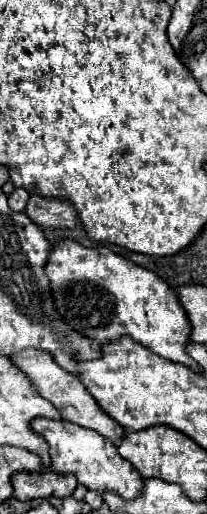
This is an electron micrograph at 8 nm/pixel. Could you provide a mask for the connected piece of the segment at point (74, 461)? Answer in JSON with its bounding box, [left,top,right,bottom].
[31,418,141,498]

